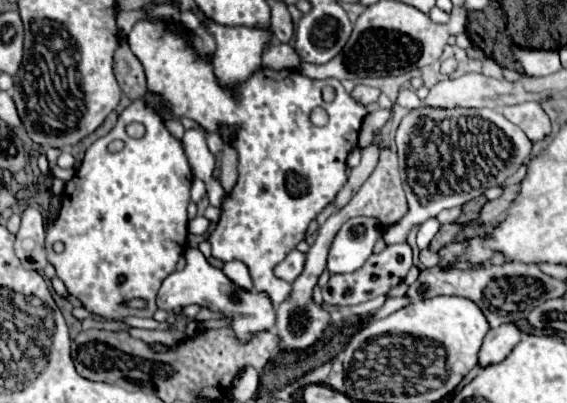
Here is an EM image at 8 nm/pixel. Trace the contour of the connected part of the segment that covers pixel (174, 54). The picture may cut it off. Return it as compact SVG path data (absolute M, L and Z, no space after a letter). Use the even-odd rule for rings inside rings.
M141 18L129 38L129 46L133 54L139 58L139 62L145 68L147 76L147 90L161 100L165 100L171 108L171 112L179 118L191 118L199 122L209 132L221 132L221 128L231 128L231 146L237 150L239 156L239 180L235 188L225 196L221 204L221 218L217 222L217 228L211 232L209 242L213 248L213 256L227 262L227 260L241 260L247 264L255 290L265 290L275 306L283 302L289 296L291 284L285 280L275 278L273 266L281 262L305 236L305 230L311 220L317 218L317 214L335 200L335 194L345 186L347 182L347 156L353 148L357 148L359 130L363 124L363 118L367 116L367 108L359 102L355 102L341 82L335 78L327 80L313 80L297 70L271 70L263 68L257 70L253 76L249 76L245 82L237 86L221 86L213 64L207 58L201 58L197 54L197 48L193 46L187 30L173 20L157 20L157 18ZM329 84L335 88L335 100L333 104L325 104L321 98L321 88ZM313 108L325 108L329 114L329 122L323 128L315 128L309 120L309 114Z

